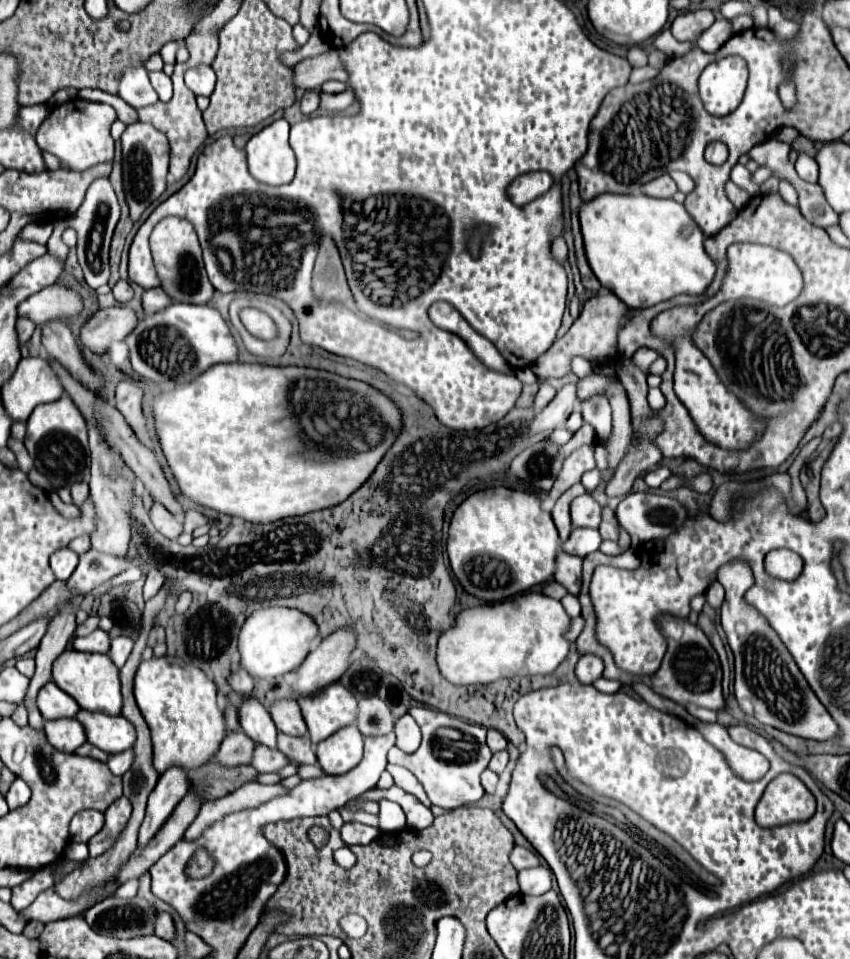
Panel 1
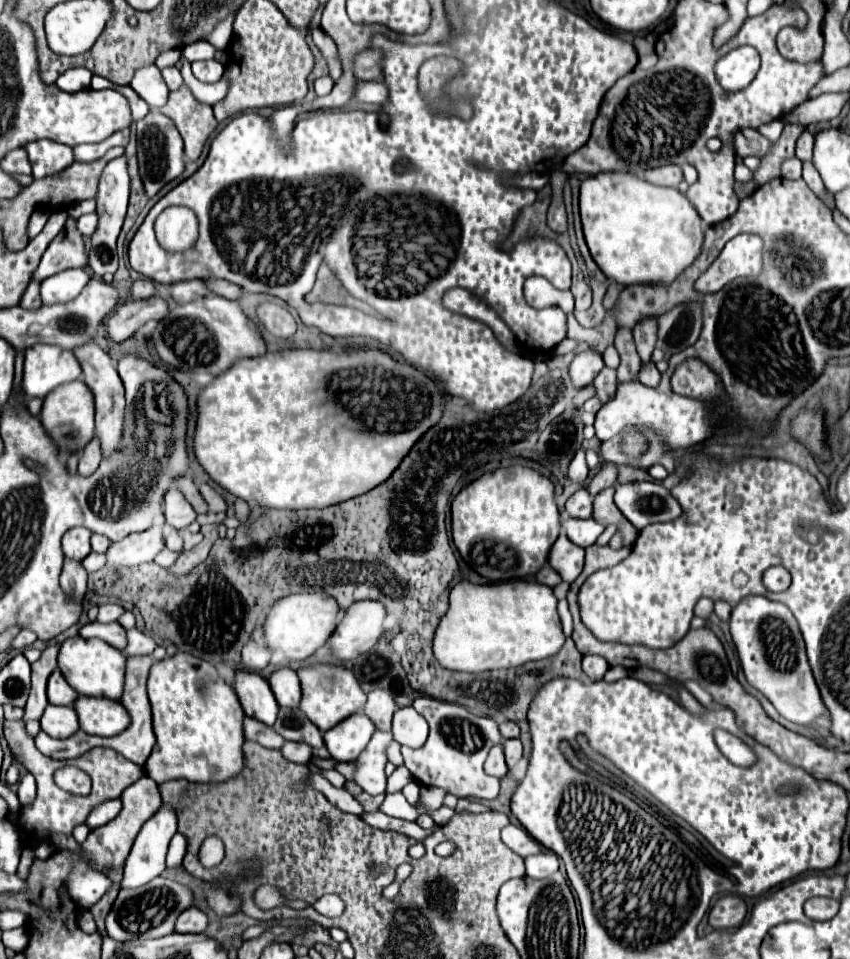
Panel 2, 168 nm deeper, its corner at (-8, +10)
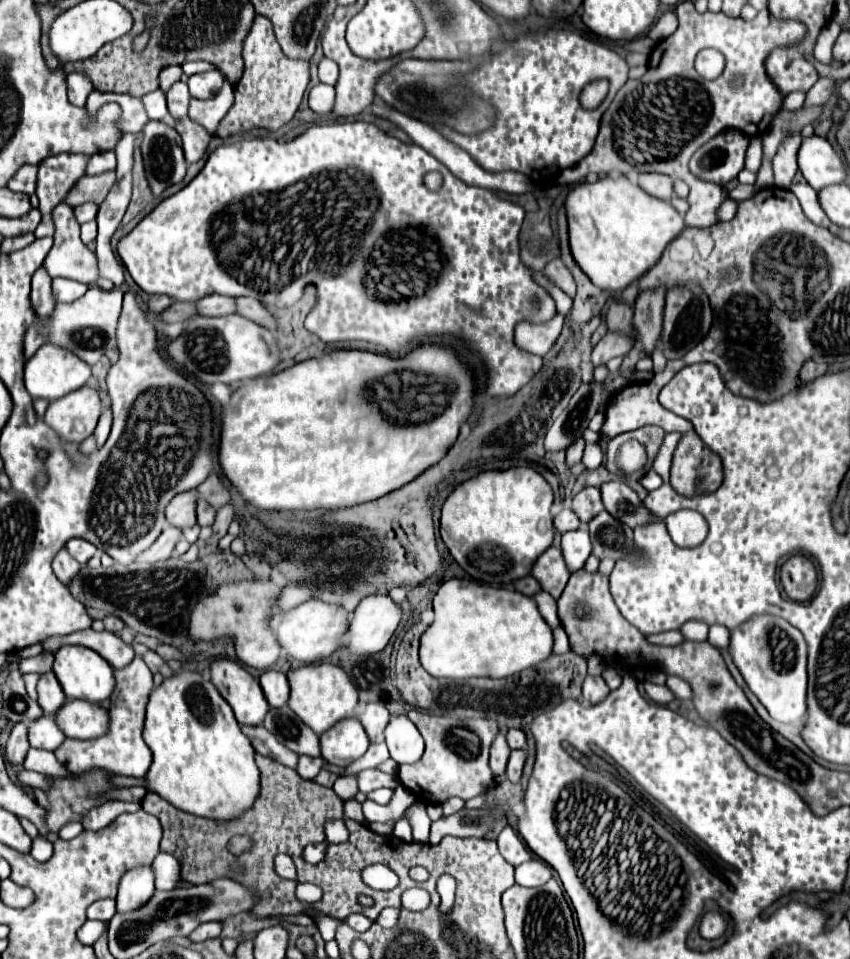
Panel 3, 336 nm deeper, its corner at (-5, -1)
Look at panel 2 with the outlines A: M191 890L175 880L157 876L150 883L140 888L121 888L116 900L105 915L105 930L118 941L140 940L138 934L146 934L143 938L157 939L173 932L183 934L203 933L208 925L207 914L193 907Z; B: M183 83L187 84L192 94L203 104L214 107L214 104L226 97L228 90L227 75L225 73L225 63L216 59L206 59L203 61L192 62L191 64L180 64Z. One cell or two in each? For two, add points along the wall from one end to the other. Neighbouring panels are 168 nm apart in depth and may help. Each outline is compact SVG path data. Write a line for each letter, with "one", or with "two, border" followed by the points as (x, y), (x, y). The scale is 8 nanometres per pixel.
A: two, border (192, 907), (187, 907), (175, 919), (173, 926), (175, 930)
B: two, border (189, 65), (191, 72), (204, 82), (217, 81), (225, 73)

